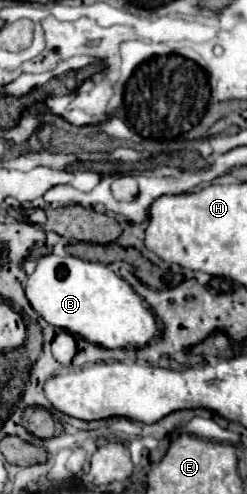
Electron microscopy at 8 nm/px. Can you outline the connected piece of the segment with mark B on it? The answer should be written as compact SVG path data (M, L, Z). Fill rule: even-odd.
M43 255L27 279L25 295L35 313L49 325L61 327L99 347L145 347L161 335L161 325L143 299L103 263L83 261L73 255Z

